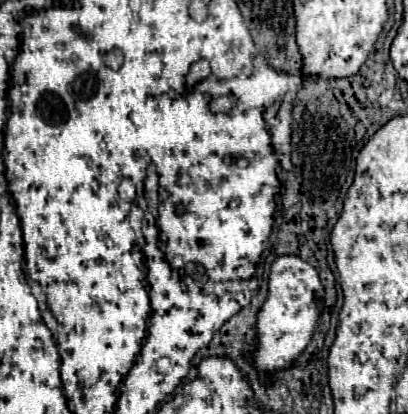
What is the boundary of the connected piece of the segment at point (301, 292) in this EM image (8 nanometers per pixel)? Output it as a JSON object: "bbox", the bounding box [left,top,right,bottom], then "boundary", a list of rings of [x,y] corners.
{"bbox":[254,256,324,370],"boundary":[[[280,256],[274,260],[268,280],[268,298],[258,312],[258,350],[254,352],[254,364],[258,370],[286,368],[296,360],[306,344],[312,340],[314,326],[320,316],[324,288],[318,272],[298,256]]]}

